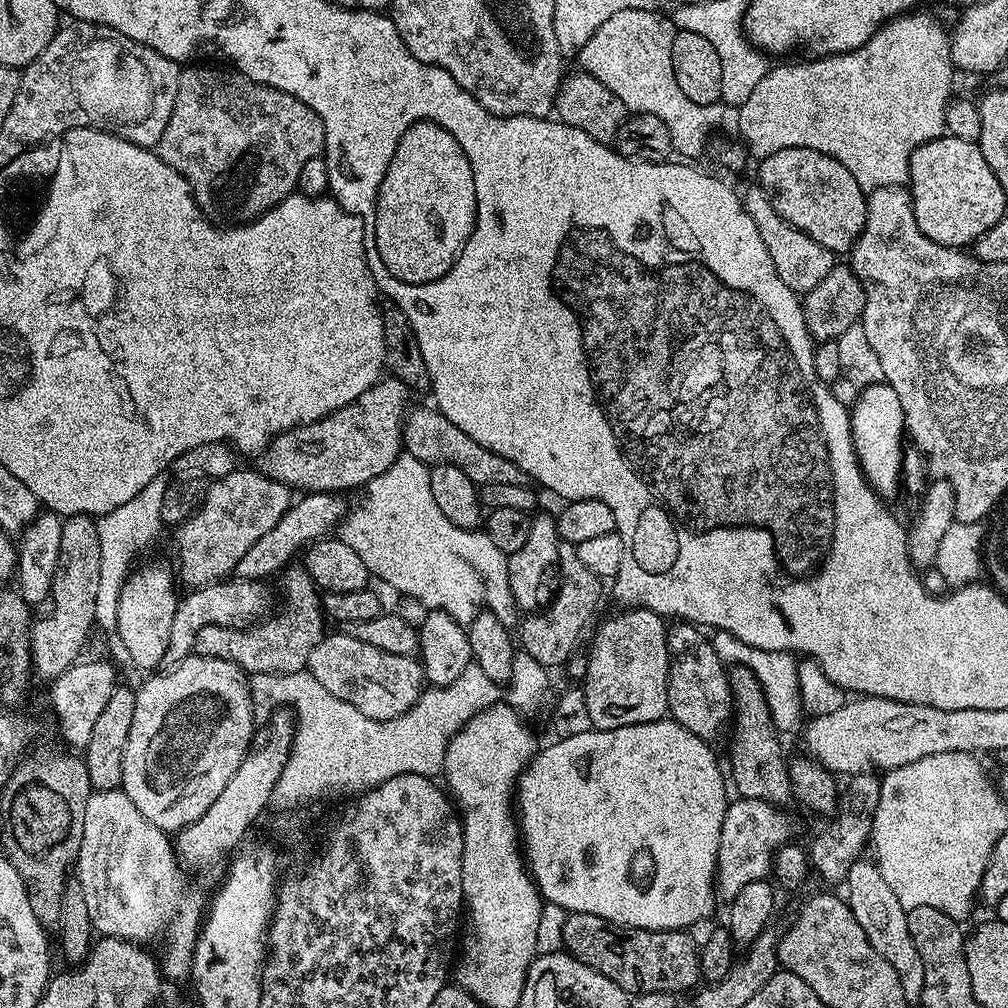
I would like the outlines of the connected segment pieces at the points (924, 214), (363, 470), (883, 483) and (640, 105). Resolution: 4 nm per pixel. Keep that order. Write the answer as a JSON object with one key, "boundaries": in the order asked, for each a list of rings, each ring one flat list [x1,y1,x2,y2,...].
{"boundaries":[[[947,134,927,140,912,151,908,184,918,230,948,248,975,245,976,240,1006,214,1002,186,986,158,982,158,979,143,962,142,962,138]],[[377,380,370,390,336,412,309,424,297,424,276,435,259,453,259,472,266,478,274,478,274,482,288,485,289,489,301,488,299,491,304,494,344,494,347,488,363,489,402,455,408,396,410,390,401,380]],[[886,383,872,384,859,389,859,396,850,408,850,419,852,421,852,445,856,451,860,469,868,479,868,485,881,498,889,498,888,496,894,495,896,491,900,492,902,488,901,460,906,451,906,429,902,402,898,402,898,394,894,394,894,390]],[[622,10,622,14,614,14,614,18,602,22,594,38,590,38,578,53,579,67,618,94,625,109,662,118,662,122,666,122,666,130,670,130,675,155,692,158,688,156,698,156,703,152,708,144,708,135,719,124,724,132,735,130,737,109,723,103,690,102,690,98,682,94,672,65,674,25,671,19,664,17,663,20,656,14,652,10]]]}

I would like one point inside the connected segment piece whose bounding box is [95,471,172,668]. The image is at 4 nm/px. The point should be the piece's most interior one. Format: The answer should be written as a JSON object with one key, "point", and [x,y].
{"point":[123,533]}

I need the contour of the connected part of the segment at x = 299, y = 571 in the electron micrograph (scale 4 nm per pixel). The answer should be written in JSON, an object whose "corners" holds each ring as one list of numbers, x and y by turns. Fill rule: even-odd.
{"corners":[[303,566,289,567,283,573,284,605,280,613,251,624,249,628,219,628,206,626,198,630,192,639,195,655,206,658,222,658,236,665,245,674,257,672,302,672,308,667,314,646,326,635,325,611,322,607,322,592,316,587,312,575]]}

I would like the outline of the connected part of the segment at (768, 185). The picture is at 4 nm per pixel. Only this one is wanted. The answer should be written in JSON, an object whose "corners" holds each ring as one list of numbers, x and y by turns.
{"corners":[[787,148,778,150,778,154,763,157,759,164,758,187,766,190,768,200,774,206,774,210,778,210,778,214,782,218,786,218,786,222,790,222,790,226,802,230,802,234,814,238,814,242,818,242,818,246,826,246,826,250,831,252,843,254,851,249,866,222,868,198,865,188,858,186,858,182,854,182,854,174,850,174,850,170,846,170,846,166,842,166,842,162,838,162,818,150]]}

